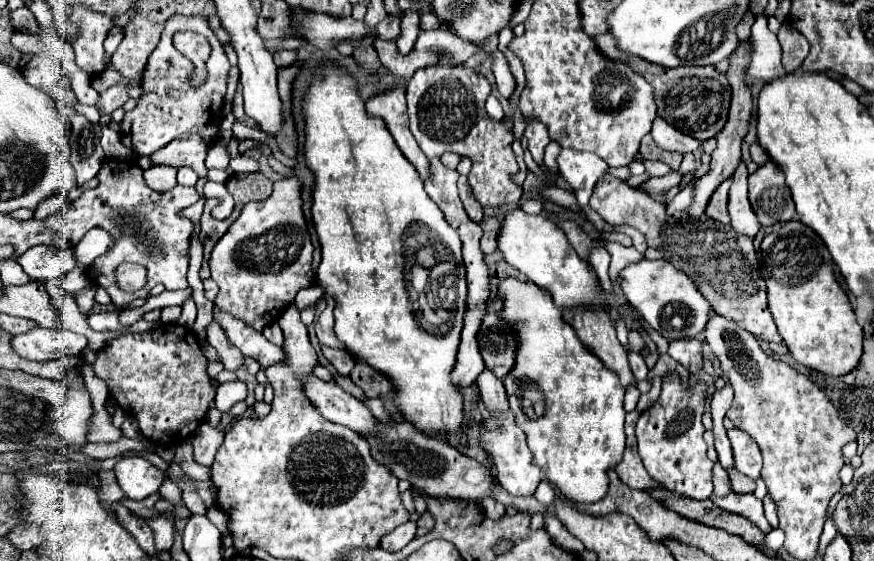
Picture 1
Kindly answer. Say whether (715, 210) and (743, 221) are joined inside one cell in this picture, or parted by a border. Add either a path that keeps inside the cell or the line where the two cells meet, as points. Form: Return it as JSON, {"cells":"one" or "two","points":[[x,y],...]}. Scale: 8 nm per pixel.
{"cells":"two","points":[[731,224],[731,219],[728,213],[727,206],[729,190],[732,186],[732,178]]}

